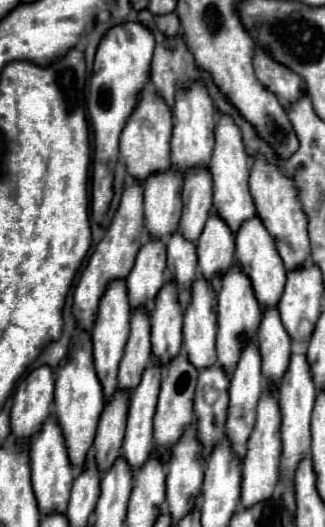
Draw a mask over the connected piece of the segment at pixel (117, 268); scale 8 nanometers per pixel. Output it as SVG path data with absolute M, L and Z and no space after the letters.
M127 177L125 181L125 189L121 195L121 203L111 219L111 225L105 233L105 237L99 241L99 245L95 247L87 269L81 273L81 279L75 287L75 295L73 295L73 313L77 317L77 323L91 331L93 325L93 309L97 309L97 301L101 299L101 289L105 289L105 281L109 281L109 277L127 277L129 269L133 267L137 249L141 247L141 237L145 233L145 219L143 219L143 185L141 181Z

